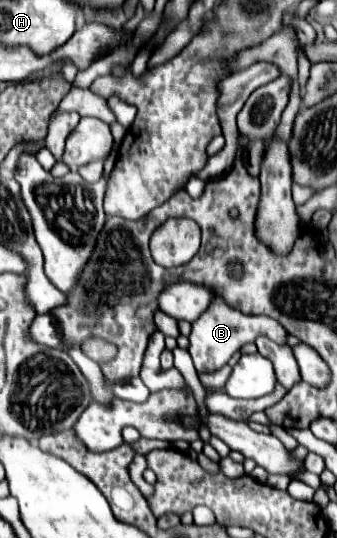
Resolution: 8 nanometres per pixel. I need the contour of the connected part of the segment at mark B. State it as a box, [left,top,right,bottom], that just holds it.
[189,296,287,372]

